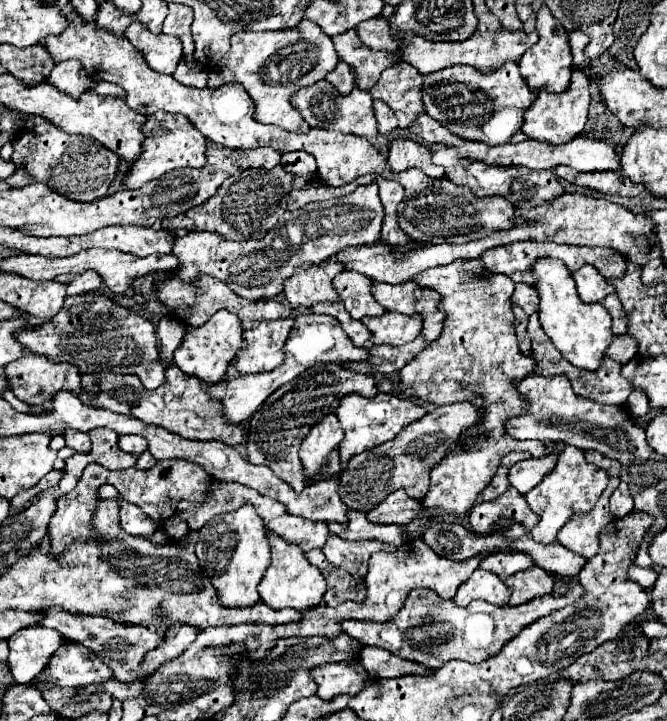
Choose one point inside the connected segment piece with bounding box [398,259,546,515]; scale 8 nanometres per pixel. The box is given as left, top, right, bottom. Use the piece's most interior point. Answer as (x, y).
(476, 359)

